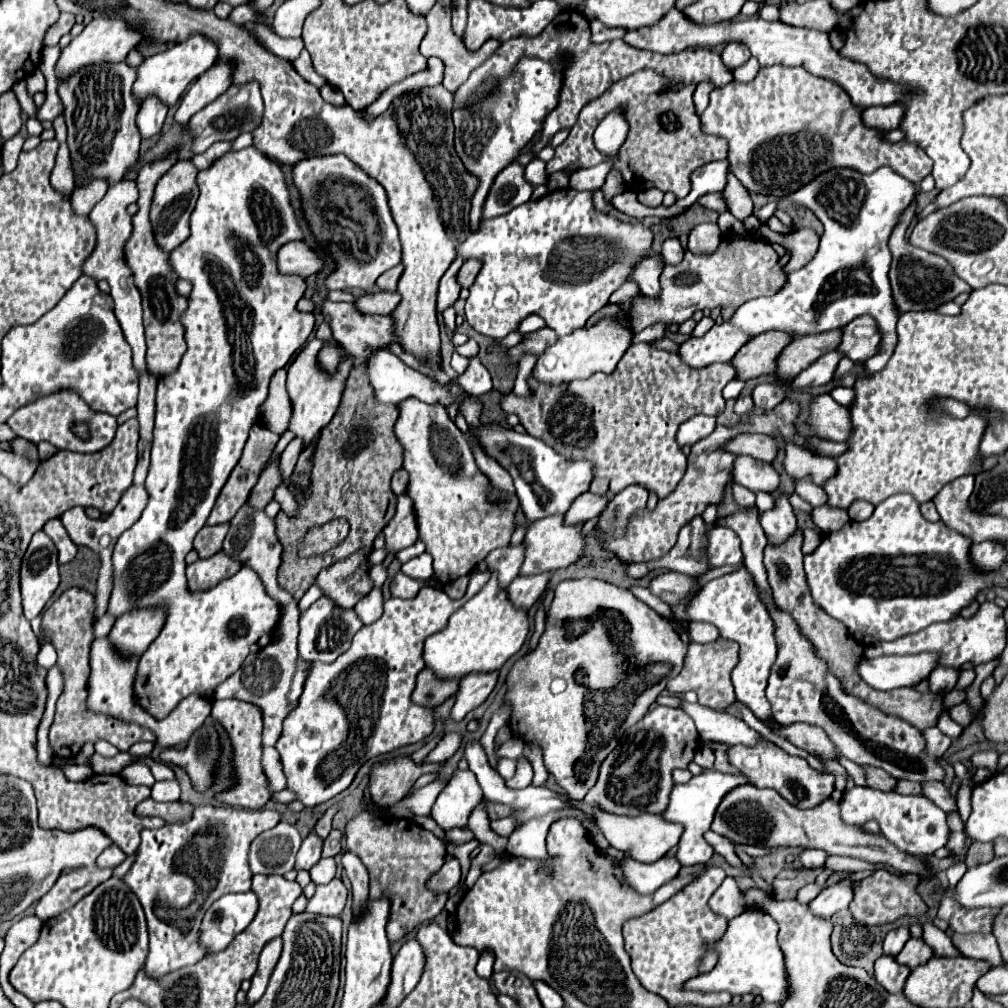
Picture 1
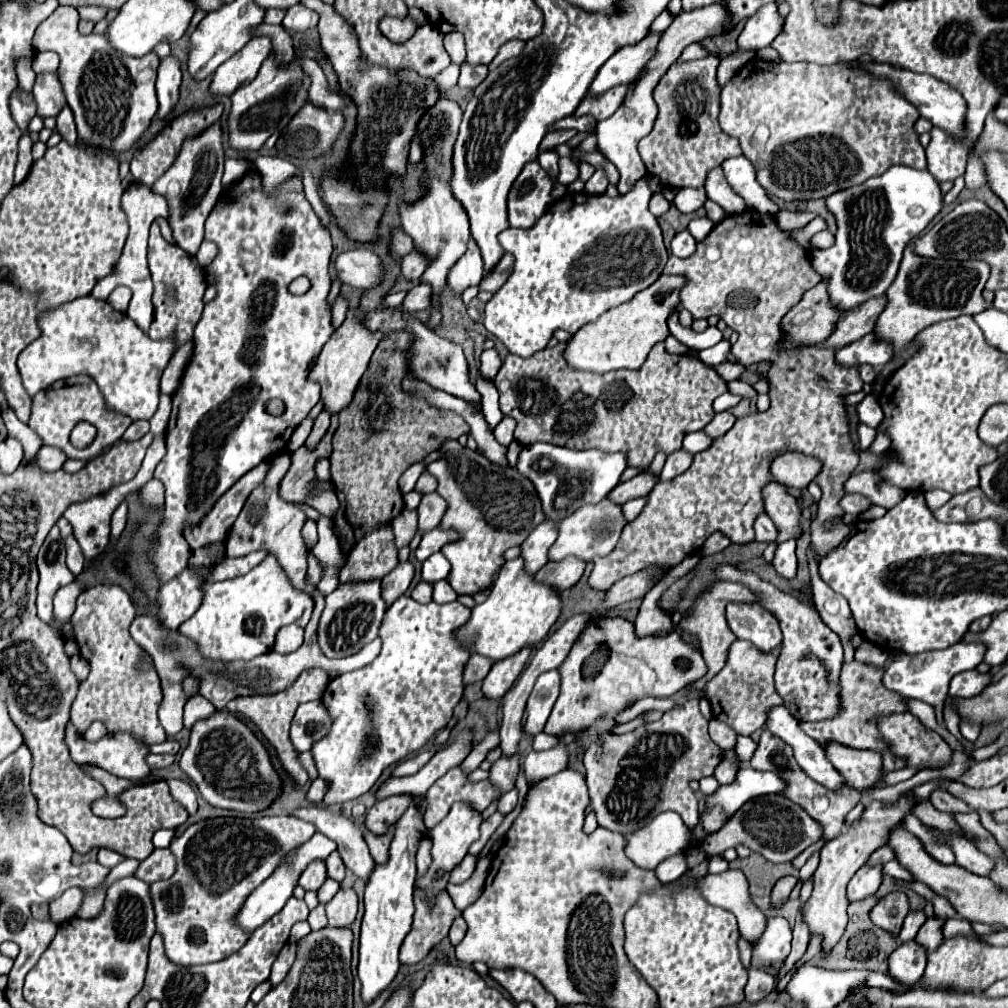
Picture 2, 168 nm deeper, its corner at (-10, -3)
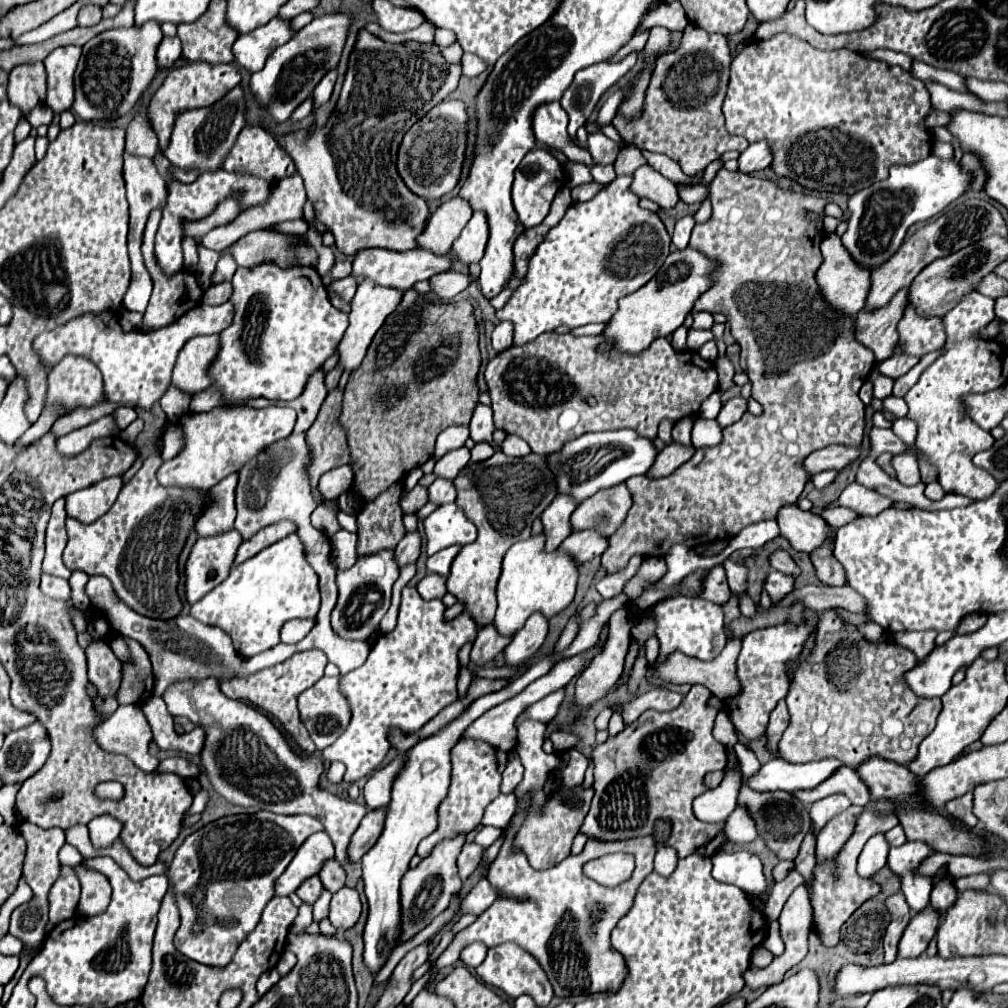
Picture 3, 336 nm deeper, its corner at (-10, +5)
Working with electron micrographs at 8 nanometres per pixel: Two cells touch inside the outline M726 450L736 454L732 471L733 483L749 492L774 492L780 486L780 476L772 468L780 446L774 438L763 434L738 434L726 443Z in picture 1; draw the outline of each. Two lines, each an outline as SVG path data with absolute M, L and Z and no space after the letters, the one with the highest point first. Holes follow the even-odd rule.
M738 434L731 442L726 443L726 450L732 454L750 456L766 464L772 464L780 452L780 446L774 438L763 434Z
M739 455L732 471L733 483L739 484L749 492L774 492L780 486L780 476L771 464L761 462L750 456Z

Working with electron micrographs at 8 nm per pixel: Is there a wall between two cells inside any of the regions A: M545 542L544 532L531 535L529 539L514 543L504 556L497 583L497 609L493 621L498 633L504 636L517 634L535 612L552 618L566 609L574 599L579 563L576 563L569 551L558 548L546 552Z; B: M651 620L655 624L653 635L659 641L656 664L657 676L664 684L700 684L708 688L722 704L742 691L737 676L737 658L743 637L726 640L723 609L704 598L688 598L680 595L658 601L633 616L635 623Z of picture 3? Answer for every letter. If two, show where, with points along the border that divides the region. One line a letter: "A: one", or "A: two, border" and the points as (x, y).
A: one
B: two, border (727, 641), (713, 660), (704, 661), (687, 657), (675, 651), (663, 662), (656, 663)

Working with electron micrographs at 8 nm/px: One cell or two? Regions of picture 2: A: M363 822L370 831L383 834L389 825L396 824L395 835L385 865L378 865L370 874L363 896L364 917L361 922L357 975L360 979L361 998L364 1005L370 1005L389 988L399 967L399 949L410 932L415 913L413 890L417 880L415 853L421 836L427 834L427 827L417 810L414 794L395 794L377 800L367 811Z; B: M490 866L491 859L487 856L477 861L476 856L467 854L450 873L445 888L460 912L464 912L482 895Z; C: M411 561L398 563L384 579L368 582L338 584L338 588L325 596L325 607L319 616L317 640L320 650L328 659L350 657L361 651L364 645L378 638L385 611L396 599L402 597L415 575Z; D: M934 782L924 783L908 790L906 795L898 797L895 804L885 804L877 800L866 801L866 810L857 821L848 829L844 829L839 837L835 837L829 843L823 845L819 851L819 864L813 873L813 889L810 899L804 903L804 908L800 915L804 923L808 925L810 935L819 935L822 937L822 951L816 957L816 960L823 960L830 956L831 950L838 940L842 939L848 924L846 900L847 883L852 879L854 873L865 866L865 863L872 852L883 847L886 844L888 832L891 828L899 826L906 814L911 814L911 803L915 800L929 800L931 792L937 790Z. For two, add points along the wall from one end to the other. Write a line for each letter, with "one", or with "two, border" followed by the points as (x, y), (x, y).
A: two, border (414, 800), (404, 812), (395, 823)
B: two, border (477, 861), (470, 876), (464, 882), (449, 883)
C: two, border (380, 581), (381, 599), (387, 607)
D: one

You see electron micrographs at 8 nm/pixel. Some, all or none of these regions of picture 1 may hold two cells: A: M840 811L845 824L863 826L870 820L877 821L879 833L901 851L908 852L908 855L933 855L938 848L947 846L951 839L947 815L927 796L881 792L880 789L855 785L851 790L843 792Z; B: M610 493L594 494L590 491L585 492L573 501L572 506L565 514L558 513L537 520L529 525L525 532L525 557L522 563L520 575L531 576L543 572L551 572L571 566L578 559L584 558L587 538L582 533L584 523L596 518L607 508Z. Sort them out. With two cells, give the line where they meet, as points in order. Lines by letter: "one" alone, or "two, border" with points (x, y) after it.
A: one
B: two, border (565, 514), (564, 520), (566, 522), (583, 523)

